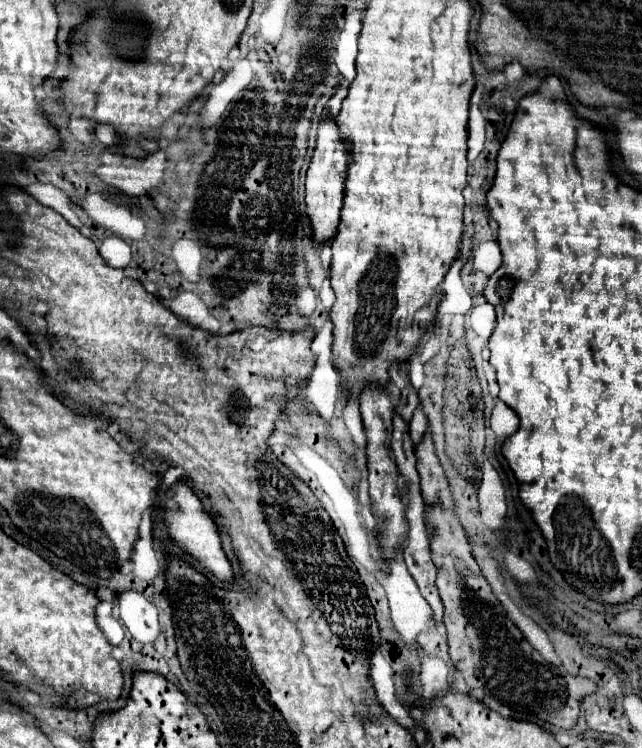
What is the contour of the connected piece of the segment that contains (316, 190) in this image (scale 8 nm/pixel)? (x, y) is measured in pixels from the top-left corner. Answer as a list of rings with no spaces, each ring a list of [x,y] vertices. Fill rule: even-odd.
[[[331,118],[321,120],[317,146],[315,146],[315,152],[307,170],[307,180],[305,180],[305,206],[307,206],[305,212],[309,216],[315,244],[325,244],[337,234],[337,226],[341,222],[341,206],[343,206],[343,190],[345,190],[349,158],[351,156],[349,156],[347,144],[341,142],[335,120]]]

